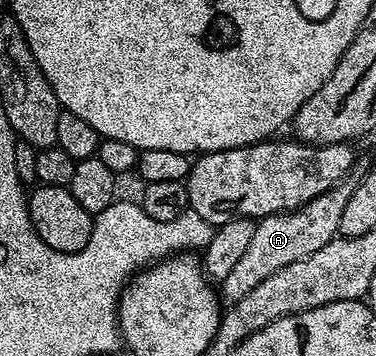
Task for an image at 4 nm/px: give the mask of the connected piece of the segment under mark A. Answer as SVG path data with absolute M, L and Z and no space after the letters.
M342 182L336 184L331 190L311 198L311 202L307 202L301 208L280 212L274 216L260 217L247 251L240 256L239 263L231 269L231 274L227 274L227 278L220 281L220 299L232 302L243 298L247 290L259 286L259 282L275 274L275 270L283 270L283 266L291 266L291 262L299 262L299 258L307 258L307 254L315 254L315 250L327 246L327 242L338 239L339 218L343 218L347 198L351 198L352 193L353 184Z

